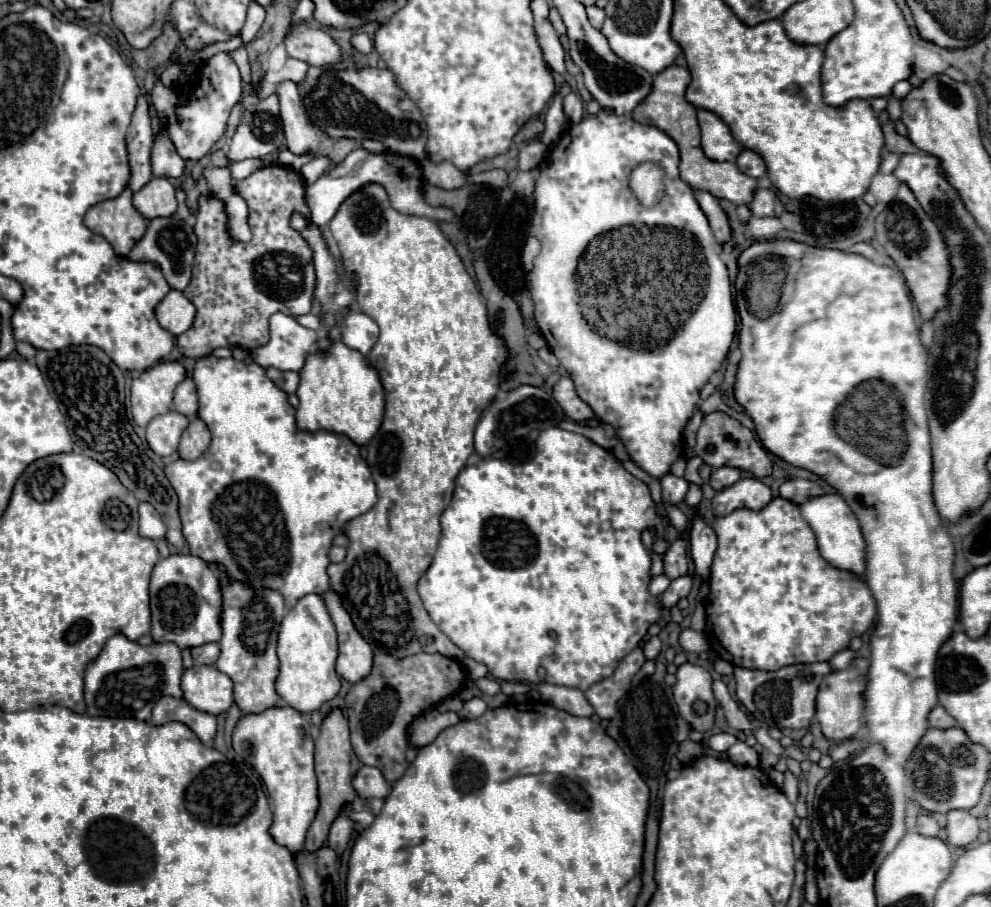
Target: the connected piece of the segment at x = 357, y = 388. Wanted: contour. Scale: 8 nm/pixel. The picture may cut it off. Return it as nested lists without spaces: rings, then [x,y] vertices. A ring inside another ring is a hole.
[[[339,327],[331,331],[331,339],[333,339],[331,351],[309,355],[305,367],[299,371],[301,375],[297,389],[299,407],[295,413],[297,429],[305,433],[331,431],[349,437],[355,445],[361,447],[371,441],[371,437],[377,433],[381,425],[385,405],[383,387],[377,371],[369,367],[367,359],[341,343]]]

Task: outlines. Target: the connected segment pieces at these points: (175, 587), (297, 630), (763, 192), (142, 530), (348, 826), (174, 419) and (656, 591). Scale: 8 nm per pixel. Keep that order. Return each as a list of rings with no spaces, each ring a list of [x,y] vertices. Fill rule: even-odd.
[[[169,555],[151,573],[151,637],[155,643],[175,643],[179,649],[219,641],[219,579],[207,563],[193,555]],[[183,569],[189,571],[183,573]]]
[[[305,595],[303,599],[299,599],[299,603],[295,603],[293,609],[287,611],[279,627],[277,657],[279,675],[275,689],[285,705],[291,705],[301,713],[311,713],[319,711],[323,703],[331,701],[337,695],[341,687],[339,675],[335,673],[337,633],[321,595]]]
[[[755,189],[749,209],[755,217],[779,217],[783,213],[783,203],[771,189]]]
[[[139,503],[139,535],[145,539],[159,541],[167,533],[167,527],[161,519],[161,515],[149,505],[149,503]]]
[[[345,803],[343,809],[341,809],[341,815],[333,821],[331,825],[331,831],[329,831],[329,843],[331,847],[335,847],[335,851],[339,851],[339,855],[345,851],[349,839],[351,839],[351,833],[353,833],[353,819],[351,819],[351,803]]]
[[[169,411],[165,415],[157,415],[147,425],[147,443],[159,457],[169,457],[177,451],[179,437],[183,429],[187,427],[189,419],[185,415],[179,415],[175,411]]]
[[[663,573],[663,575],[657,575],[657,577],[651,579],[651,583],[649,583],[649,593],[655,595],[655,597],[659,597],[667,587],[669,587],[669,577]]]

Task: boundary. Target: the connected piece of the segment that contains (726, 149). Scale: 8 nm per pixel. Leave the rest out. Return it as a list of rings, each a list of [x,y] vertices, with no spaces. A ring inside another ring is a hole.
[[[699,109],[699,129],[701,129],[701,149],[713,161],[735,161],[741,153],[741,145],[733,139],[729,127],[711,111]]]

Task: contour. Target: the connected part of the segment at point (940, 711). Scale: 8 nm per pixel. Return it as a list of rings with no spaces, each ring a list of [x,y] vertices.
[[[941,705],[933,707],[933,711],[929,713],[927,721],[929,721],[929,725],[931,725],[931,727],[939,727],[939,729],[955,727],[955,719],[953,719],[953,717],[951,717],[951,715],[941,707]]]

